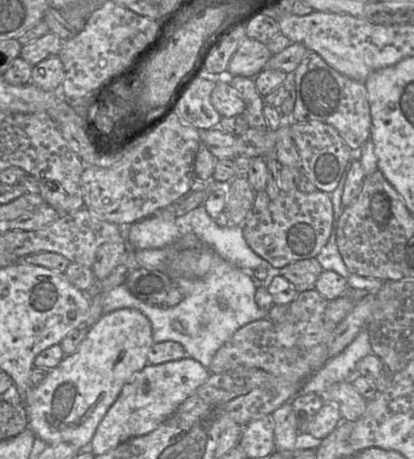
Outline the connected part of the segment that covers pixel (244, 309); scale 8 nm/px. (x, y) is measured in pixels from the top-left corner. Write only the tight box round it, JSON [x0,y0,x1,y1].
[103,204,274,368]

